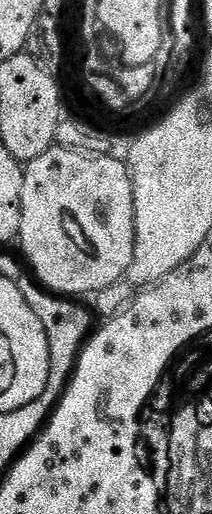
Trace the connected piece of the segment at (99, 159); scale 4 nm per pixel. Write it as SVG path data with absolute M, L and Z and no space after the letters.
M53 146L24 166L22 220L18 243L28 257L27 265L37 282L60 296L94 296L102 288L121 281L134 260L134 188L127 161L113 156L81 154Z

